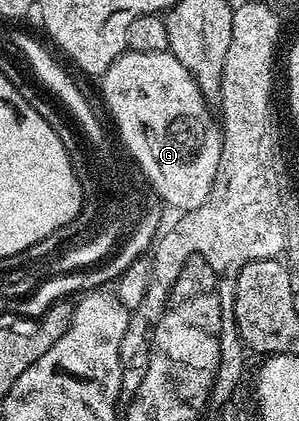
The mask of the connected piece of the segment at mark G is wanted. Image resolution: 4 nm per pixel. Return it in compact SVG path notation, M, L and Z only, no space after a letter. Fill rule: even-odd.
M126 50L124 55L111 64L100 76L101 95L109 106L109 115L117 122L117 131L125 142L124 150L136 163L142 176L157 190L157 195L169 207L178 207L184 213L191 209L199 209L203 201L207 201L207 193L211 193L211 185L215 181L215 169L219 169L219 153L221 152L221 128L218 116L211 108L199 85L173 56L170 50L163 53L139 53Z

